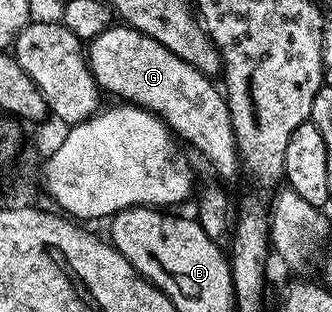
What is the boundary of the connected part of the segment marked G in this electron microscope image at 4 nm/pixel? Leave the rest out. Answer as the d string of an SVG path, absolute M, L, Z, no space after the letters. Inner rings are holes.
M112 24L105 32L101 32L95 38L90 39L85 46L85 57L87 67L90 68L95 82L99 85L100 91L116 94L116 99L124 100L126 103L142 106L163 119L172 131L188 147L200 150L207 157L207 162L223 178L231 178L238 170L241 170L241 159L239 149L235 143L233 124L229 116L227 100L222 89L214 86L212 79L203 74L193 64L181 60L157 40L145 36L139 30L126 24Z

